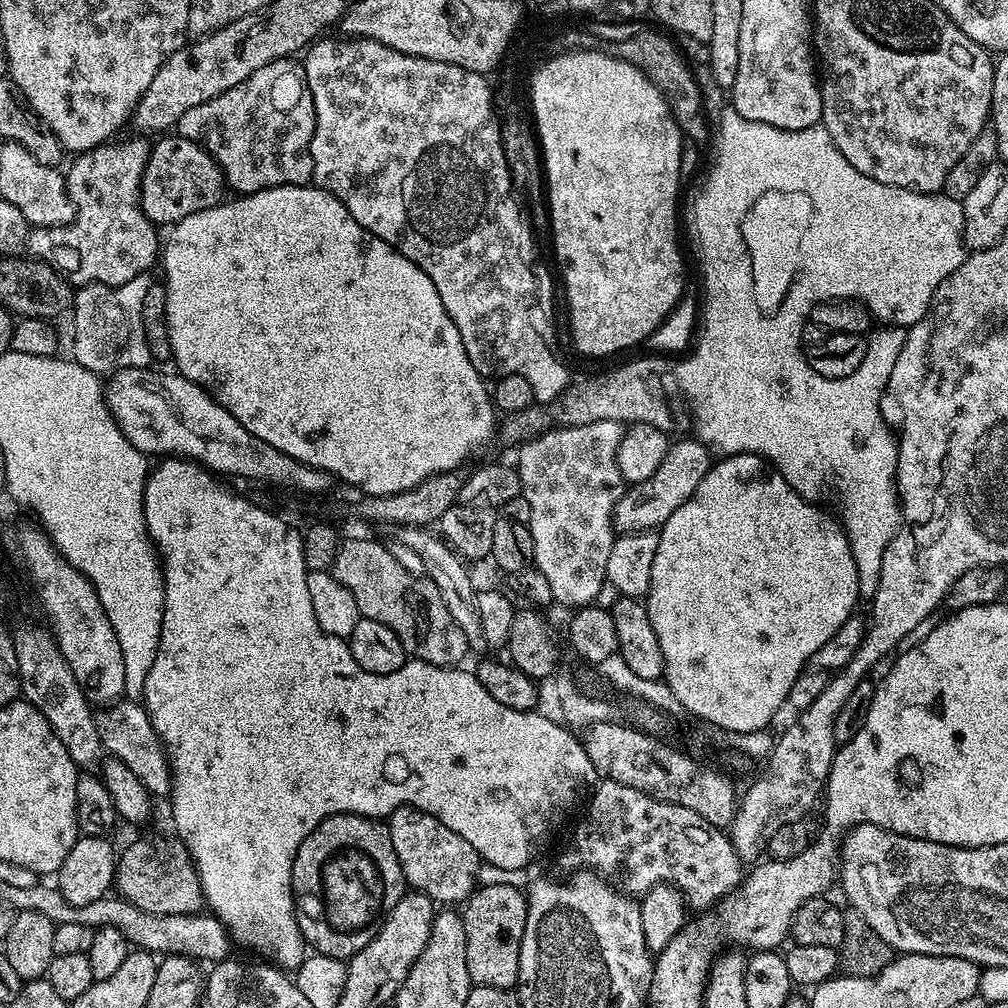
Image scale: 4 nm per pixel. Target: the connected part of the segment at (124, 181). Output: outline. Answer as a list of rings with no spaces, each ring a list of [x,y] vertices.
[[[136,138],[140,140],[132,140],[129,144],[116,144],[117,142],[105,142],[100,144],[96,148],[91,148],[88,152],[79,153],[75,157],[76,160],[72,164],[72,169],[66,172],[67,179],[67,188],[68,188],[68,196],[71,200],[73,207],[76,208],[76,216],[73,218],[72,223],[65,227],[33,227],[28,234],[28,248],[31,251],[36,251],[33,253],[36,254],[48,254],[44,252],[48,252],[52,248],[52,244],[61,244],[64,248],[69,248],[70,251],[76,252],[76,256],[80,259],[80,268],[85,272],[89,277],[87,278],[89,281],[98,283],[98,284],[111,284],[113,286],[118,284],[125,284],[126,282],[130,282],[134,278],[138,278],[139,276],[145,275],[149,270],[148,267],[151,266],[152,263],[157,263],[158,255],[162,250],[162,240],[161,237],[156,237],[156,232],[158,232],[157,225],[152,223],[151,218],[147,216],[144,212],[144,207],[140,205],[140,183],[142,182],[142,178],[144,177],[144,169],[148,166],[148,153],[150,151],[149,141],[144,141],[147,139],[144,138]]]

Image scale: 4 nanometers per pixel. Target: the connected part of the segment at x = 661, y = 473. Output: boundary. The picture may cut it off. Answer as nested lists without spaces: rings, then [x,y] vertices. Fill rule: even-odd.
[[[695,438],[680,440],[677,444],[675,441],[669,447],[662,466],[658,466],[655,474],[646,478],[646,482],[631,485],[621,495],[612,511],[612,523],[615,531],[623,534],[626,532],[651,532],[661,528],[666,522],[666,518],[670,518],[670,514],[674,514],[674,510],[678,510],[678,506],[682,506],[682,502],[686,502],[686,498],[690,498],[690,494],[694,494],[694,490],[698,490],[698,482],[702,482],[702,478],[706,478],[713,463],[714,456],[707,444],[701,444]]]

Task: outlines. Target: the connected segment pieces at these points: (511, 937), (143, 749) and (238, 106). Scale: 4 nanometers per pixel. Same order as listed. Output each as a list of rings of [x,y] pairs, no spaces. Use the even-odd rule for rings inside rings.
[[[488,884],[482,891],[477,890],[468,897],[462,908],[462,917],[466,936],[466,967],[473,985],[494,986],[495,988],[515,989],[519,978],[519,950],[522,948],[522,934],[526,930],[528,917],[528,897],[512,884],[504,884],[500,888],[500,896],[496,896],[496,888]]]
[[[127,698],[95,713],[102,748],[109,757],[116,757],[137,775],[153,797],[167,797],[172,791],[172,768],[164,743],[158,738],[143,703]]]
[[[296,58],[274,60],[254,70],[230,91],[194,110],[186,110],[175,131],[193,140],[216,159],[229,189],[251,194],[287,184],[307,185],[312,180],[312,139],[316,111],[303,63]]]

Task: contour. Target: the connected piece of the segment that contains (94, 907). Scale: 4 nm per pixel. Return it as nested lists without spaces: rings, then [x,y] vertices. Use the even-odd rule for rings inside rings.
[[[41,882],[34,886],[26,886],[25,888],[22,886],[10,886],[8,894],[10,894],[12,901],[9,902],[8,907],[16,912],[46,914],[46,918],[50,918],[55,925],[65,924],[66,922],[82,922],[94,930],[105,928],[106,926],[114,926],[119,932],[126,934],[129,945],[153,954],[183,954],[189,958],[195,958],[197,961],[208,960],[207,962],[219,962],[229,959],[228,944],[230,945],[230,937],[224,925],[211,914],[159,916],[154,913],[144,912],[138,906],[123,898],[115,898],[116,900],[105,898],[98,902],[90,902],[86,906],[74,906],[70,902],[66,902],[66,898],[60,893],[59,887],[52,886],[52,888],[47,888],[46,884]]]

